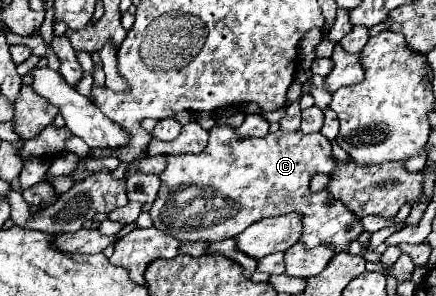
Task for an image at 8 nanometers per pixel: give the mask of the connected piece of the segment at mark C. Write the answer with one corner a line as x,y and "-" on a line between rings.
212,127
208,145
202,153
196,155
166,155
166,169
162,171
162,187
158,191
158,197
150,209
150,217
154,221
154,227
164,231
166,235
172,235
178,241
222,241
228,237
238,235
252,223
258,223
264,217
274,215
286,215
286,213
298,213
302,215
302,235
300,241
304,247
316,247
316,245
330,245
336,253
346,251
348,245
358,239
358,235
364,231
364,225
356,215
350,215
346,205
340,199
334,199
330,193
320,191
312,193
308,187
308,181
314,173
330,173
334,171
336,161
332,159
332,145
322,133
310,133
304,135
298,133
268,133
266,137
254,137
254,139
236,139
236,131
230,127

